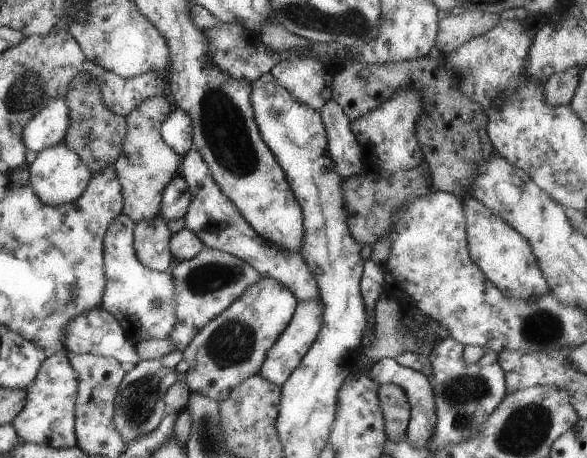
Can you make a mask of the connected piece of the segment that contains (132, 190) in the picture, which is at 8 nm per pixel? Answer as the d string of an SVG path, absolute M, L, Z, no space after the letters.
M165 95L153 96L144 100L128 116L127 135L125 136L121 155L112 165L116 169L122 187L124 206L122 213L134 222L151 221L160 215L161 200L165 187L179 174L182 156L164 142L160 127L171 113Z

